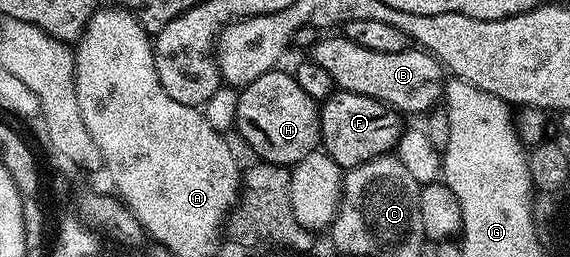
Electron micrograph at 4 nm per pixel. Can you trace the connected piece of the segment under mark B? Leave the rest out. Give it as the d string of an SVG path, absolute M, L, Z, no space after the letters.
M344 35L320 38L311 49L312 60L331 74L342 91L369 96L392 107L398 114L432 110L444 94L445 71L429 52L408 47L399 53L377 53L356 45Z

